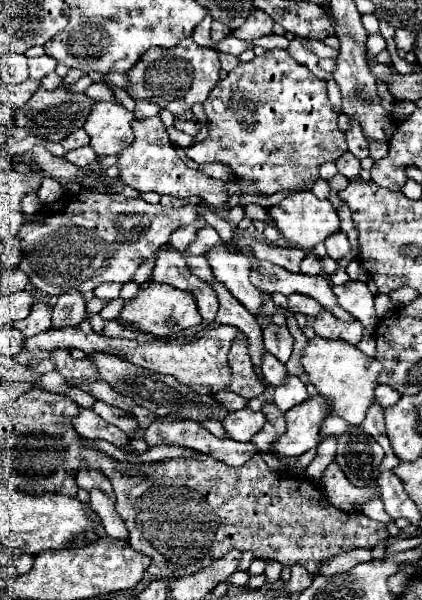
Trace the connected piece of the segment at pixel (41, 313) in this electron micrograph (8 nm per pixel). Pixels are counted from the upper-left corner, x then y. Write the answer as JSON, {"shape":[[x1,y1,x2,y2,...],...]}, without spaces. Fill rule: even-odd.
{"shape":[[38,301,26,319,16,321,16,329,20,329,24,333,24,337,34,337,34,335,44,333,52,327,50,317,52,317,52,307]]}

